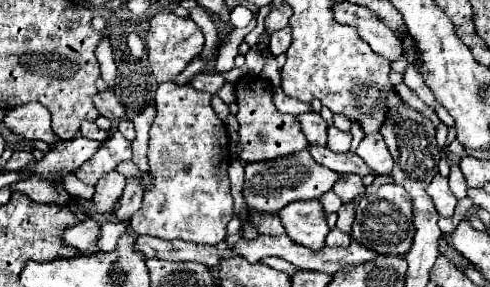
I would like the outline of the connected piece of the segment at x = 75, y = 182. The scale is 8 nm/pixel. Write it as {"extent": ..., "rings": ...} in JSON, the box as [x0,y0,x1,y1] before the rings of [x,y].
{"extent":[63,173,95,200],"rings":[[[74,173],[67,174],[63,178],[63,184],[65,190],[74,198],[77,197],[82,200],[91,200],[95,193],[94,186],[84,184],[82,181],[77,179]]]}

